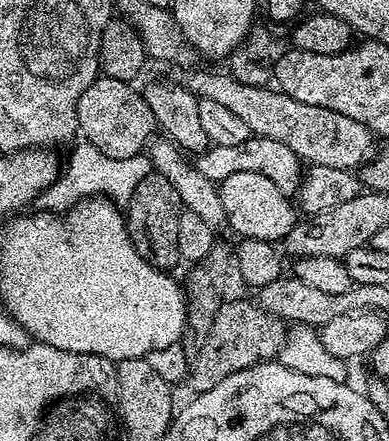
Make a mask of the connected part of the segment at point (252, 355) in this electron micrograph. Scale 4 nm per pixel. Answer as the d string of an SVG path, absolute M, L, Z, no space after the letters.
M226 299L215 314L215 322L211 322L211 330L204 333L202 340L205 341L198 346L197 353L192 353L187 384L193 387L194 393L206 392L211 386L223 382L227 374L274 359L283 346L286 331L286 321L268 313L252 299Z

